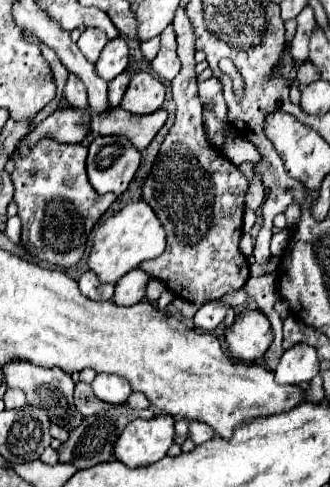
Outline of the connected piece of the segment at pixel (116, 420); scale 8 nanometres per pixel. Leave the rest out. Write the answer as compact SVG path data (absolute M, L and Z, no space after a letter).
M112 407L112 409L108 409L108 411L104 411L102 415L94 415L94 417L86 417L84 421L82 421L82 425L80 427L76 427L72 433L70 433L70 437L68 437L68 441L66 443L62 443L60 445L60 449L58 449L58 459L60 459L60 463L72 463L74 467L78 467L78 469L88 469L88 467L94 467L94 465L98 465L98 463L104 463L104 461L108 461L110 457L112 457L112 447L114 447L114 441L116 441L116 437L118 437L118 433L126 427L126 423L130 421L130 419L152 419L154 417L154 411L148 407L148 409L128 409L128 407Z

